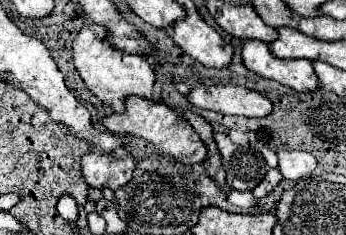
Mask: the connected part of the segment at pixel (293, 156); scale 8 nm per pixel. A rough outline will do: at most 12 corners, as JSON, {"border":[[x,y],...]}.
{"border":[[277,151],[285,179],[313,173],[317,159],[307,151]]}

